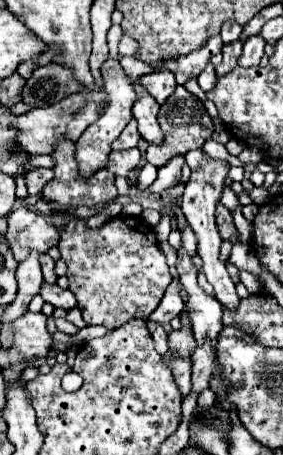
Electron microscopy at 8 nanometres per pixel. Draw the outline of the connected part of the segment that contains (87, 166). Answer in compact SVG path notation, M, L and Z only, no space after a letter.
M109 57L101 65L101 77L103 77L103 91L109 95L109 99L107 99L105 105L99 107L99 119L93 125L89 125L77 141L75 157L77 157L77 163L79 163L79 169L81 169L83 177L93 175L97 169L107 165L107 157L111 153L111 143L121 135L125 125L131 121L131 117L133 117L131 115L131 105L137 97L135 83L131 81L131 77L125 73L125 69L121 67L121 63L117 59Z

